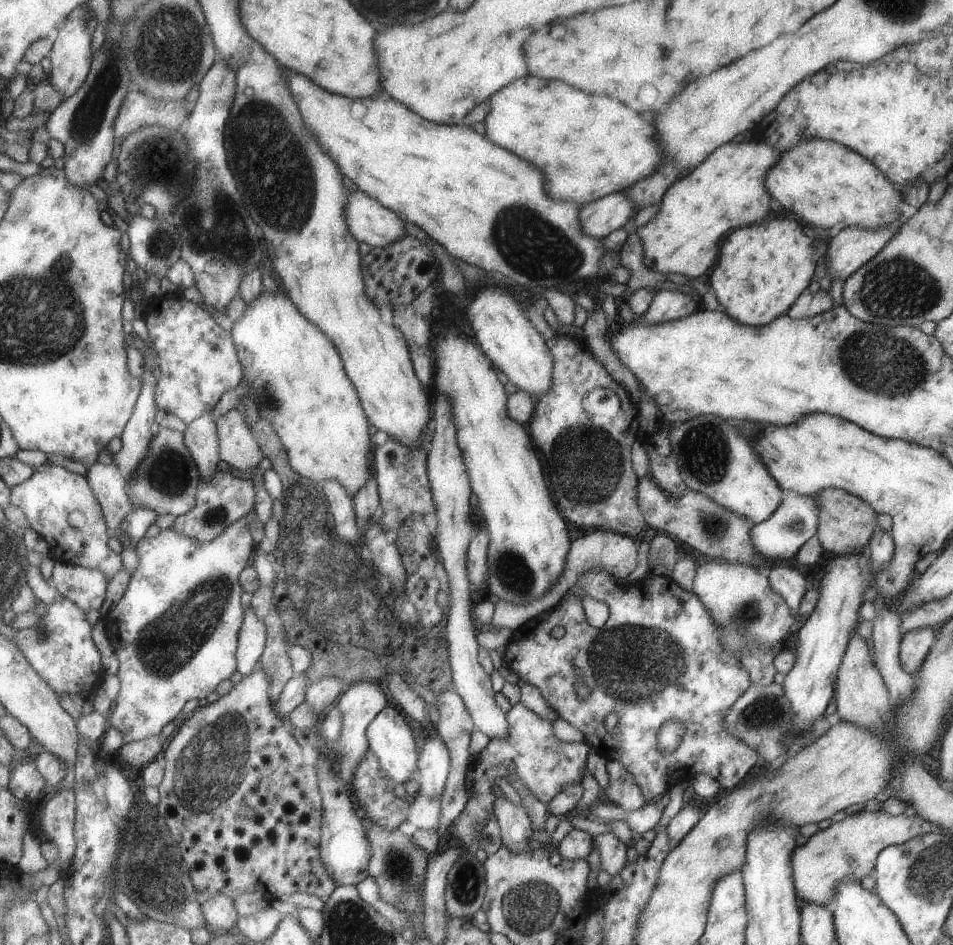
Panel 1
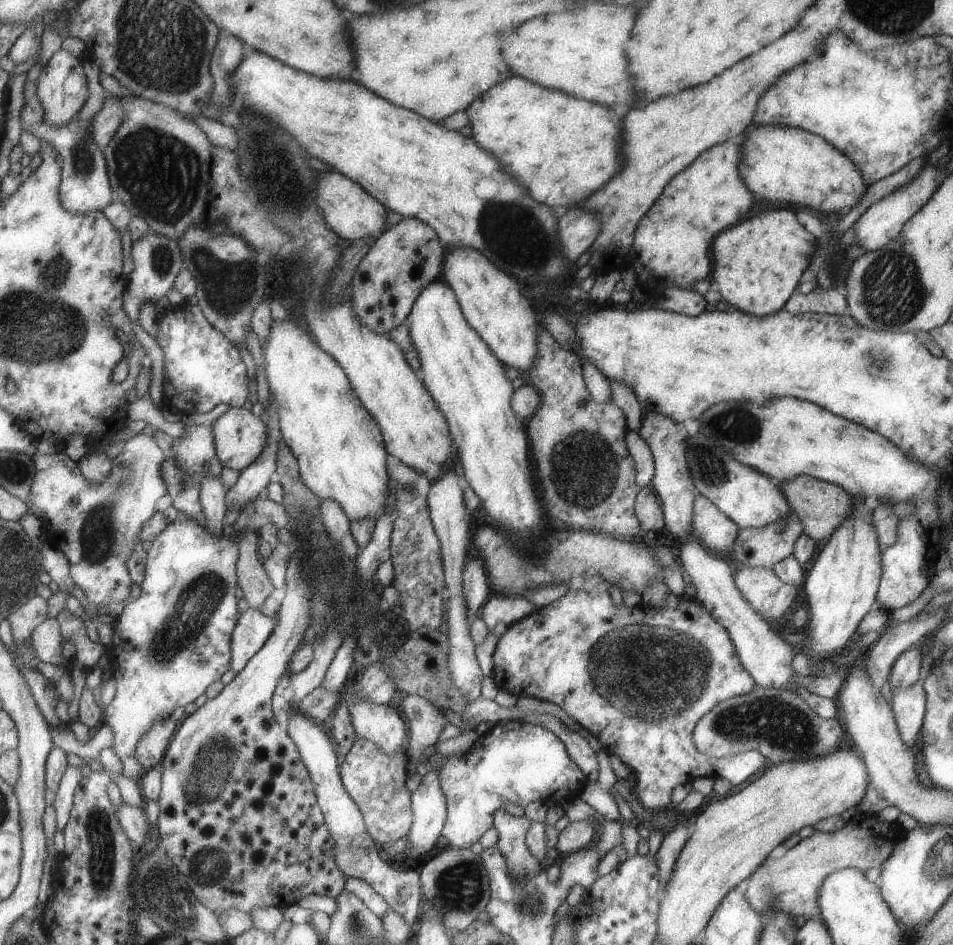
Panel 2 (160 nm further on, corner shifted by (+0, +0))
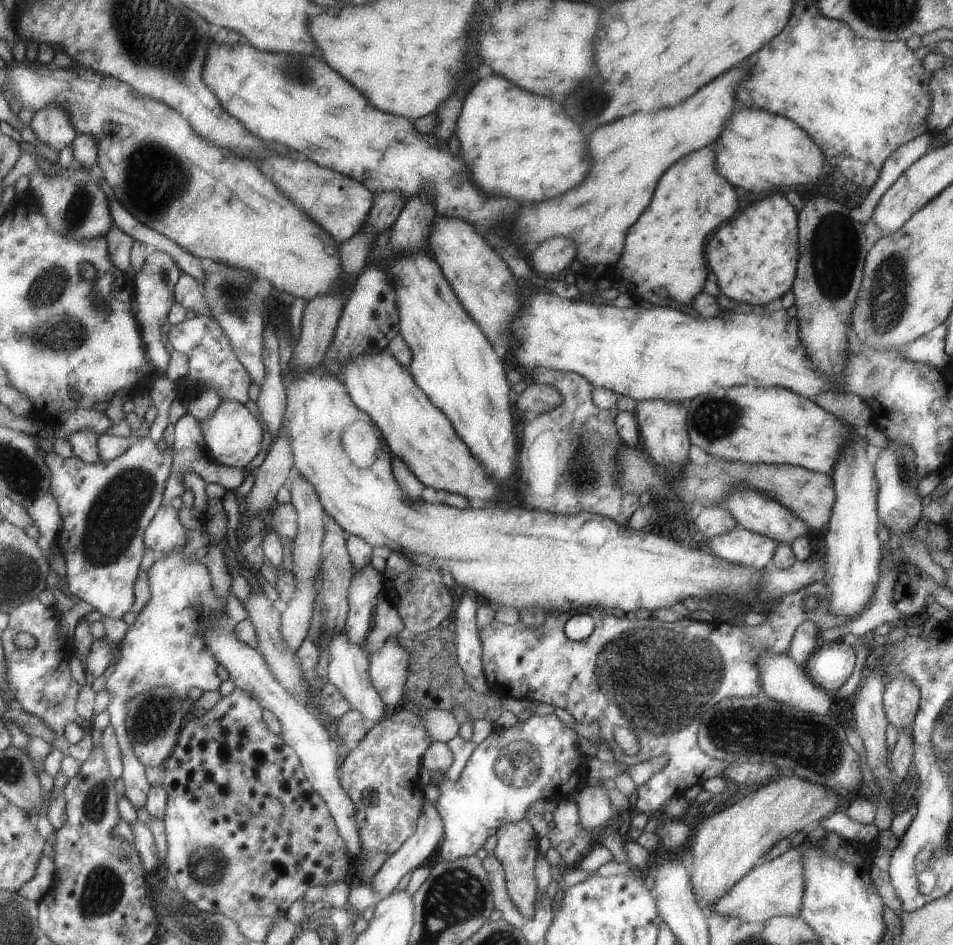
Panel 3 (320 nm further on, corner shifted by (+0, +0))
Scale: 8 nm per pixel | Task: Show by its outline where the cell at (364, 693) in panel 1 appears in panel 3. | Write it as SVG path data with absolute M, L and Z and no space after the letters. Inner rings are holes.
M398 636L387 637L385 642L372 654L368 656L368 675L371 684L379 693L385 706L395 706L405 697L404 687L405 678L408 670L408 652L405 646L401 646Z

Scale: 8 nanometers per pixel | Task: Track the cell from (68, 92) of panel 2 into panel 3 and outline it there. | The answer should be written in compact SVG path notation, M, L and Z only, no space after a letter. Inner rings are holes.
M59 101L37 111L30 125L43 144L57 152L65 150L78 135L67 108Z

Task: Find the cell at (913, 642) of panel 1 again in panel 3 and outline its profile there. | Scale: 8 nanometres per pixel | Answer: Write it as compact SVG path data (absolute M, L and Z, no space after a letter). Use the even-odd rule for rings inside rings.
M902 675L886 680L882 694L883 710L888 723L893 724L898 732L910 728L917 714L919 697L913 681Z

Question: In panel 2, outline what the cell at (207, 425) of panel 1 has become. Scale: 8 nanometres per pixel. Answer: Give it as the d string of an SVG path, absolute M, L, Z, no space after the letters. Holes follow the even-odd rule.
M204 476L200 478L202 484L202 504L206 516L206 529L214 537L223 536L225 528L225 514L228 509L228 491L221 478Z

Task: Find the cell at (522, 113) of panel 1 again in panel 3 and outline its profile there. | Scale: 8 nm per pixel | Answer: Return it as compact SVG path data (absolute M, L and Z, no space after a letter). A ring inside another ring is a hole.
M489 71L479 77L464 96L456 120L455 136L459 140L460 158L467 166L471 182L477 184L477 190L489 196L505 196L513 198L515 202L552 199L580 183L589 168L585 138L581 136L579 126L575 126L575 122L563 114L561 104L521 90Z

